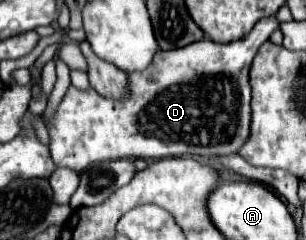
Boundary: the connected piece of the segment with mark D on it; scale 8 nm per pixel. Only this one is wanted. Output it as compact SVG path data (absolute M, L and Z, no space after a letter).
M275 16L261 18L253 30L235 42L217 44L209 38L193 42L177 50L159 50L151 64L137 72L127 74L129 78L129 96L125 98L107 98L97 94L93 88L79 90L69 86L65 92L55 118L47 124L51 134L51 158L57 166L65 166L81 174L93 162L117 160L117 158L149 158L159 160L167 156L225 156L237 154L239 148L249 138L251 124L251 86L249 86L249 68L259 46L269 40L271 34L279 28Z

